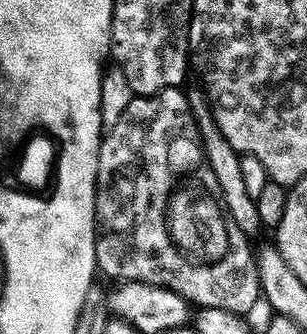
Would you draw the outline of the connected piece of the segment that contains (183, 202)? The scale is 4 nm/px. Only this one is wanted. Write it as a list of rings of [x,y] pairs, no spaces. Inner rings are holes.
[[[173,88],[159,90],[156,94],[133,97],[132,102],[122,112],[114,132],[105,133],[105,138],[103,135],[96,156],[96,269],[101,275],[116,278],[112,280],[145,282],[172,290],[175,294],[181,294],[189,304],[195,304],[197,307],[222,308],[226,312],[244,316],[247,310],[253,307],[254,302],[262,297],[260,277],[256,271],[257,255],[248,247],[249,235],[241,232],[238,224],[234,224],[234,220],[230,220],[228,209],[222,200],[222,188],[218,188],[218,180],[214,180],[214,172],[210,172],[210,168],[206,164],[204,147],[200,145],[197,135],[194,133],[195,130],[196,122],[192,118],[187,93],[183,89]],[[152,162],[172,162],[172,166],[152,166]]]

